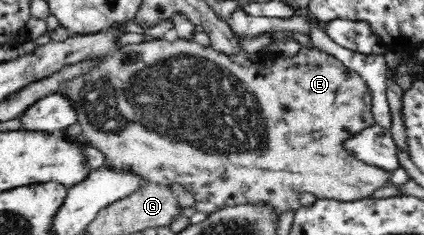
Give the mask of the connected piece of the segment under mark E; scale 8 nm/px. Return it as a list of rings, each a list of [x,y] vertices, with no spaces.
[[[178,38],[174,41],[152,39],[140,43],[122,45],[111,57],[100,58],[100,61],[80,75],[62,81],[54,92],[66,94],[76,110],[76,121],[83,127],[81,137],[86,137],[93,148],[99,149],[105,155],[105,167],[117,171],[130,171],[144,177],[148,182],[180,183],[190,189],[196,197],[196,211],[214,214],[229,206],[241,204],[268,204],[277,215],[286,209],[300,210],[303,206],[298,201],[298,193],[308,191],[321,200],[360,201],[374,196],[374,193],[383,187],[392,185],[390,177],[392,171],[375,165],[368,165],[356,159],[343,146],[344,139],[356,135],[362,129],[376,124],[372,115],[372,92],[361,75],[350,71],[337,57],[324,53],[314,47],[301,46],[292,57],[270,59],[260,51],[260,71],[254,63],[254,55],[248,52],[238,55],[227,55],[216,52],[210,45],[204,46],[188,39]]]

